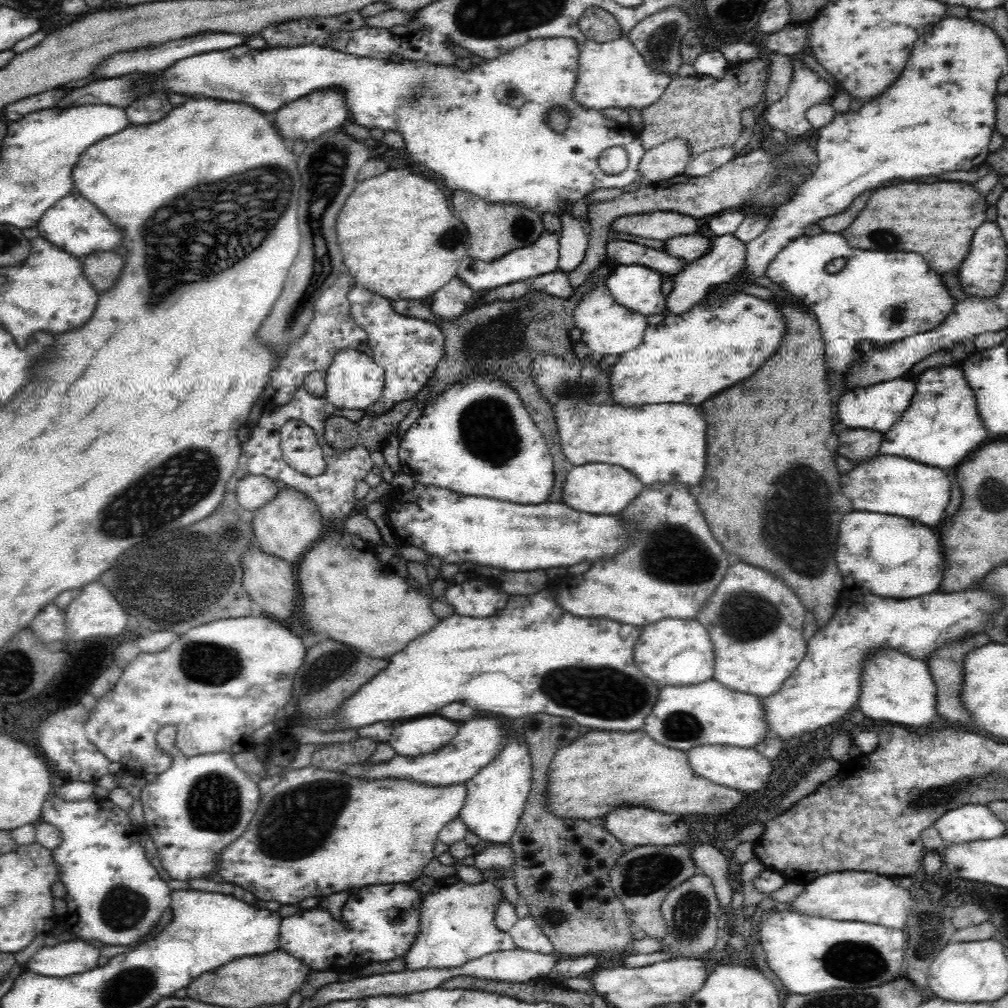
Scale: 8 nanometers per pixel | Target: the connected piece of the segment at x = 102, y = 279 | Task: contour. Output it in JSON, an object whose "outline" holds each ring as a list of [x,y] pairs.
{"outline":[[[96,252],[90,258],[82,258],[82,266],[84,276],[88,276],[88,282],[92,282],[96,290],[106,292],[114,286],[114,282],[118,282],[124,268],[124,260],[114,252]]]}

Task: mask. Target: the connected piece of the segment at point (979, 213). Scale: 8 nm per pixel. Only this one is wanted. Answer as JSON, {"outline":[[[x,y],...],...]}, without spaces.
{"outline":[[[904,182],[870,192],[868,206],[858,214],[854,224],[842,232],[842,236],[858,250],[922,254],[924,260],[928,260],[928,268],[942,276],[960,270],[972,234],[986,222],[986,208],[986,198],[966,182]]]}

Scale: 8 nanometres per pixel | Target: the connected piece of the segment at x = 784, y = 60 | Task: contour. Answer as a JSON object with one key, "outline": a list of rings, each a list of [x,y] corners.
{"outline":[[[768,54],[768,84],[764,86],[766,92],[766,108],[772,108],[780,98],[786,96],[792,78],[794,78],[794,68],[792,60],[798,60],[798,56],[780,56],[780,54]]]}

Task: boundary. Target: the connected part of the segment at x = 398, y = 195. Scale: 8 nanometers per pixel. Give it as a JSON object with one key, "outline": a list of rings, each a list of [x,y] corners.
{"outline":[[[388,170],[380,176],[360,182],[338,214],[336,234],[346,270],[350,270],[354,280],[370,292],[390,300],[426,298],[440,290],[446,282],[452,282],[460,262],[468,256],[470,246],[470,232],[466,224],[454,218],[452,206],[440,188],[406,170]]]}

